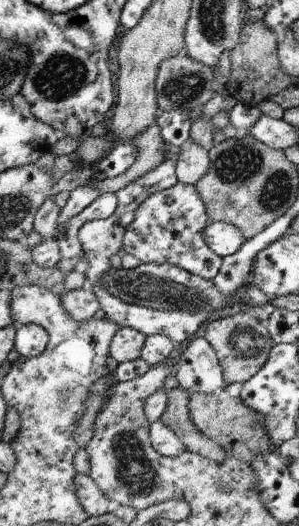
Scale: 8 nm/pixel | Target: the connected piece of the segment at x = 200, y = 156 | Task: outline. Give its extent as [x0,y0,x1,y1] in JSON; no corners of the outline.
[175,141,210,184]

